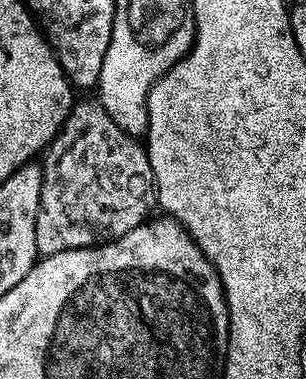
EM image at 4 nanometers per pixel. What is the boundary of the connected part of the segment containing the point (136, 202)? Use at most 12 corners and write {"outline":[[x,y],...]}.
{"outline":[[75,102],[40,166],[39,256],[155,210],[145,146]]}

